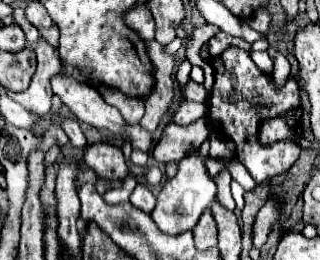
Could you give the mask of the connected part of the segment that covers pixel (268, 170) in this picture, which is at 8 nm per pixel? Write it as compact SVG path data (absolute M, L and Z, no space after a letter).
M228 47L218 57L210 57L210 63L214 67L214 85L208 97L208 123L222 137L234 143L236 159L248 169L256 183L262 183L282 171L288 171L300 157L300 145L294 139L262 145L258 129L264 119L280 117L286 111L300 107L300 87L296 79L288 77L286 85L278 89L274 85L274 79L254 65L250 53L238 47Z

